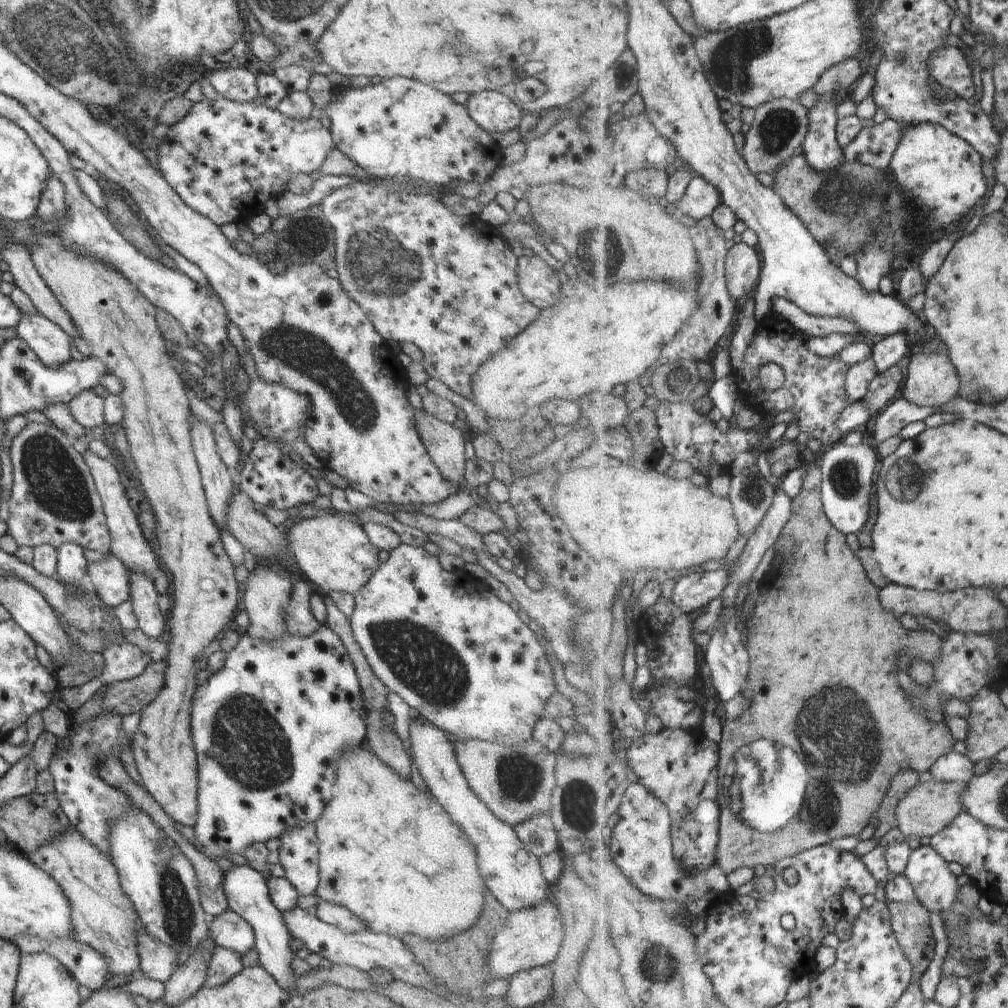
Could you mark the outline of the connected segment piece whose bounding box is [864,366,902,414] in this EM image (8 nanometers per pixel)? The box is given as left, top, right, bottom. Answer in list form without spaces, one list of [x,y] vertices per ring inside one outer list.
[[[894,366],[884,373],[878,373],[864,398],[864,402],[871,408],[872,414],[880,412],[892,400],[896,400],[898,392],[900,392],[900,382],[902,382],[900,366]]]

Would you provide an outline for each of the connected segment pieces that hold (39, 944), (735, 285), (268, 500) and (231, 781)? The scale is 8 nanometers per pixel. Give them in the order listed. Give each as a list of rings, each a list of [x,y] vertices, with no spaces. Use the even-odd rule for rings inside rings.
[[[24,935],[15,937],[12,942],[21,953],[46,953],[55,956],[79,984],[90,990],[102,989],[111,978],[106,958],[80,941],[74,939],[41,941],[38,937]]]
[[[743,241],[736,243],[727,256],[727,279],[735,300],[746,298],[756,291],[758,280],[761,280],[762,260],[758,247],[749,246]]]
[[[264,436],[254,441],[252,450],[243,456],[240,473],[238,490],[260,506],[293,508],[300,504],[310,503],[319,495],[317,481]]]
[[[322,624],[309,637],[295,637],[287,634],[275,641],[263,641],[247,634],[242,635],[237,646],[226,653],[224,666],[211,675],[208,682],[197,687],[193,698],[190,726],[199,776],[198,818],[193,828],[196,840],[200,843],[198,850],[208,858],[215,860],[216,856],[226,857],[226,854],[230,853],[241,854],[246,847],[251,847],[252,843],[264,843],[270,838],[279,838],[287,828],[299,825],[298,822],[306,821],[315,824],[335,795],[337,758],[346,747],[366,744],[366,715],[360,683],[352,661],[340,637],[336,636],[326,625]]]

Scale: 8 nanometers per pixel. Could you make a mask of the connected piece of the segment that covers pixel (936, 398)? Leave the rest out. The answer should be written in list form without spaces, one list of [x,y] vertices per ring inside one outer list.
[[[917,349],[910,353],[908,383],[904,395],[913,403],[923,407],[941,409],[944,405],[953,402],[960,396],[962,381],[953,358],[946,352],[927,352],[925,349]]]

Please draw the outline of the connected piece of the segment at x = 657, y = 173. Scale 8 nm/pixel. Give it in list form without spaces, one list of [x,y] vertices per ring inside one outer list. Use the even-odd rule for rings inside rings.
[[[638,169],[626,177],[625,186],[645,197],[665,201],[671,176],[666,169]]]

